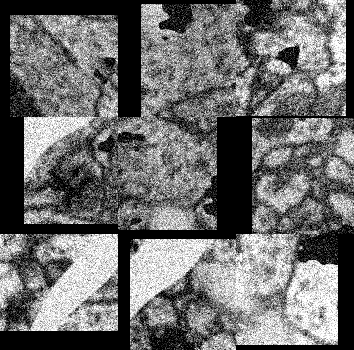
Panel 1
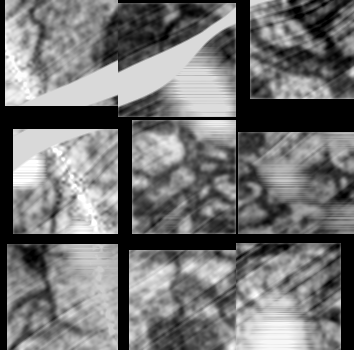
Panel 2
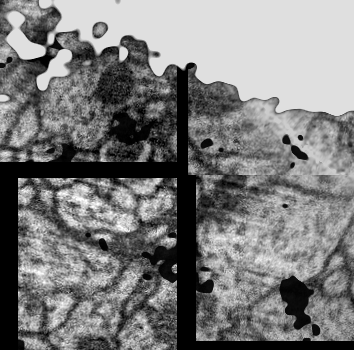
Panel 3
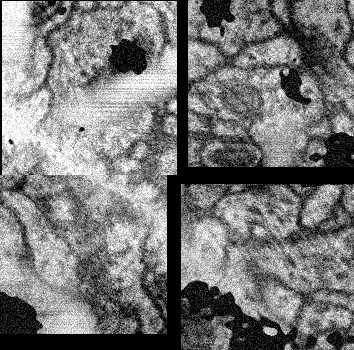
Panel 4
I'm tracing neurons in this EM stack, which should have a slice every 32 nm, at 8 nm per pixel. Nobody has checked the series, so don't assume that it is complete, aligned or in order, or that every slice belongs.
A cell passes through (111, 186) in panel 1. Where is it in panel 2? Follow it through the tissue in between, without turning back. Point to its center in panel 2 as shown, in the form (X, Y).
(101, 29)

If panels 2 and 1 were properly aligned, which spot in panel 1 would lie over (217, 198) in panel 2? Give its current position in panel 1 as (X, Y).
(306, 201)

